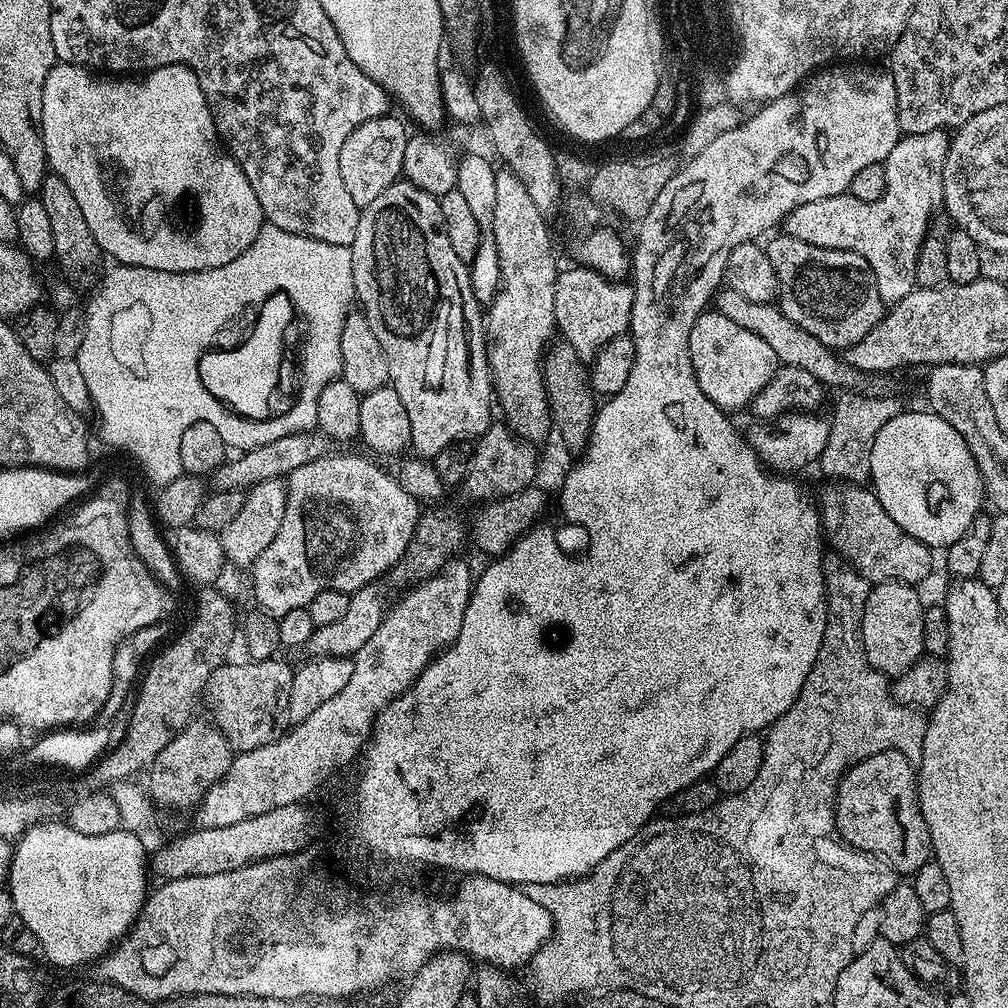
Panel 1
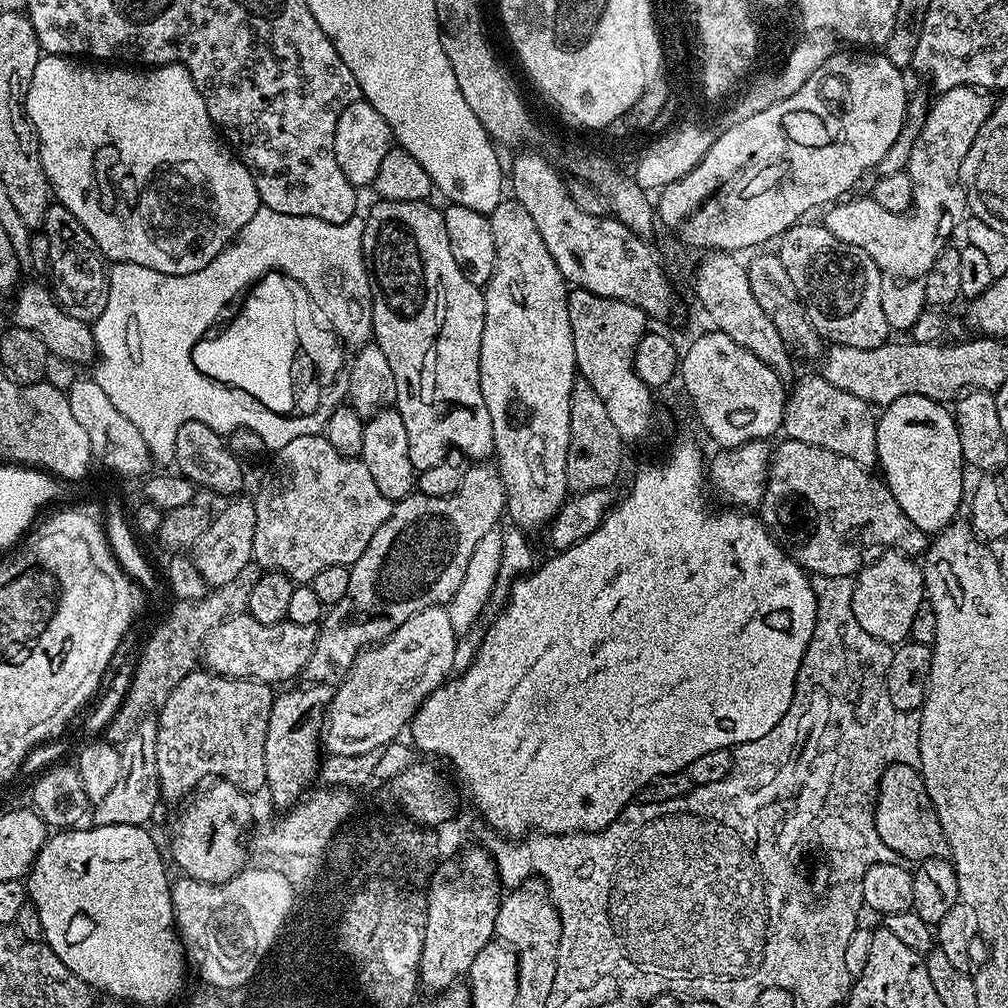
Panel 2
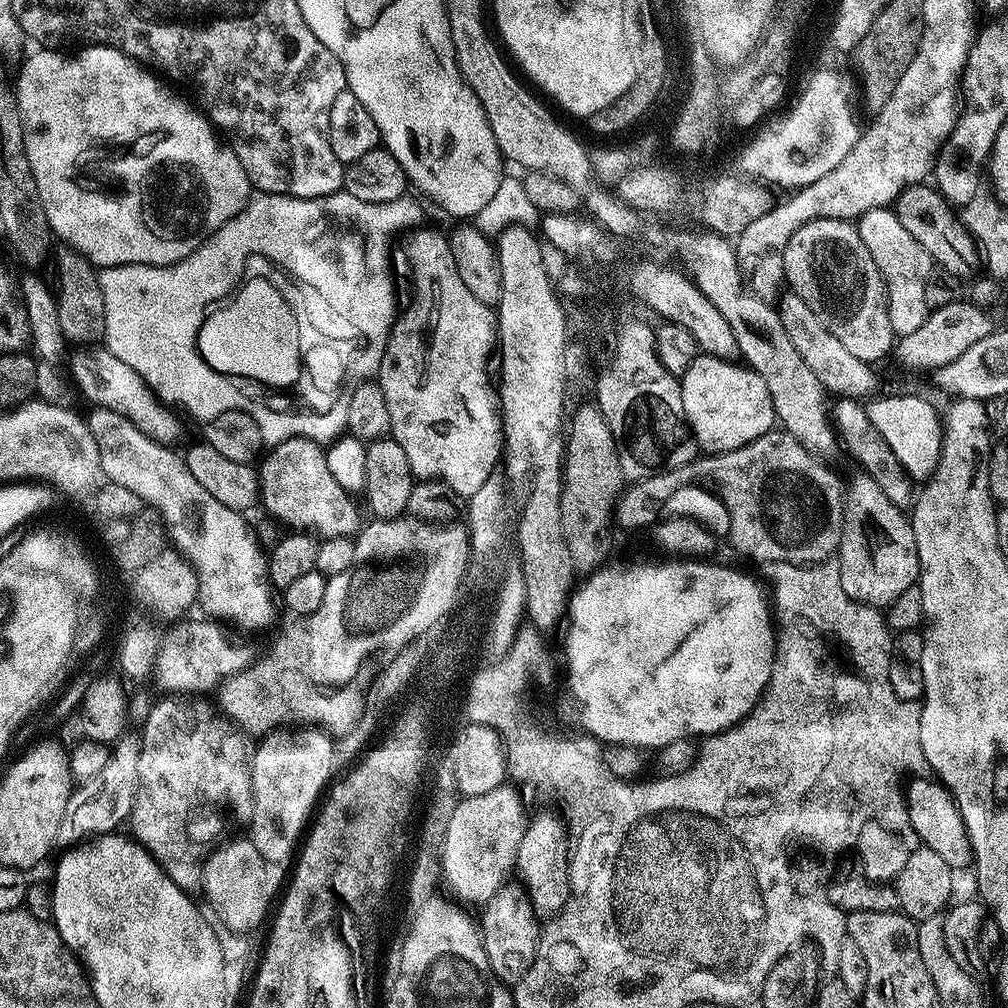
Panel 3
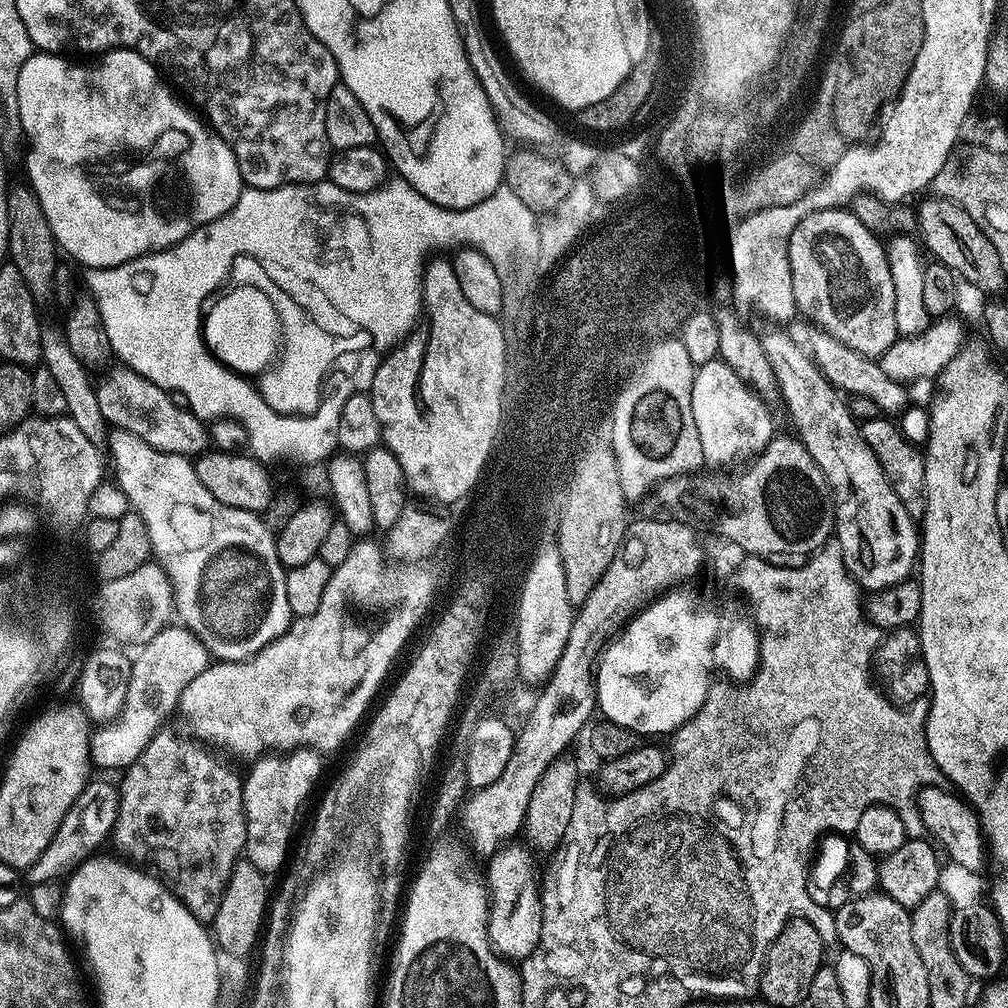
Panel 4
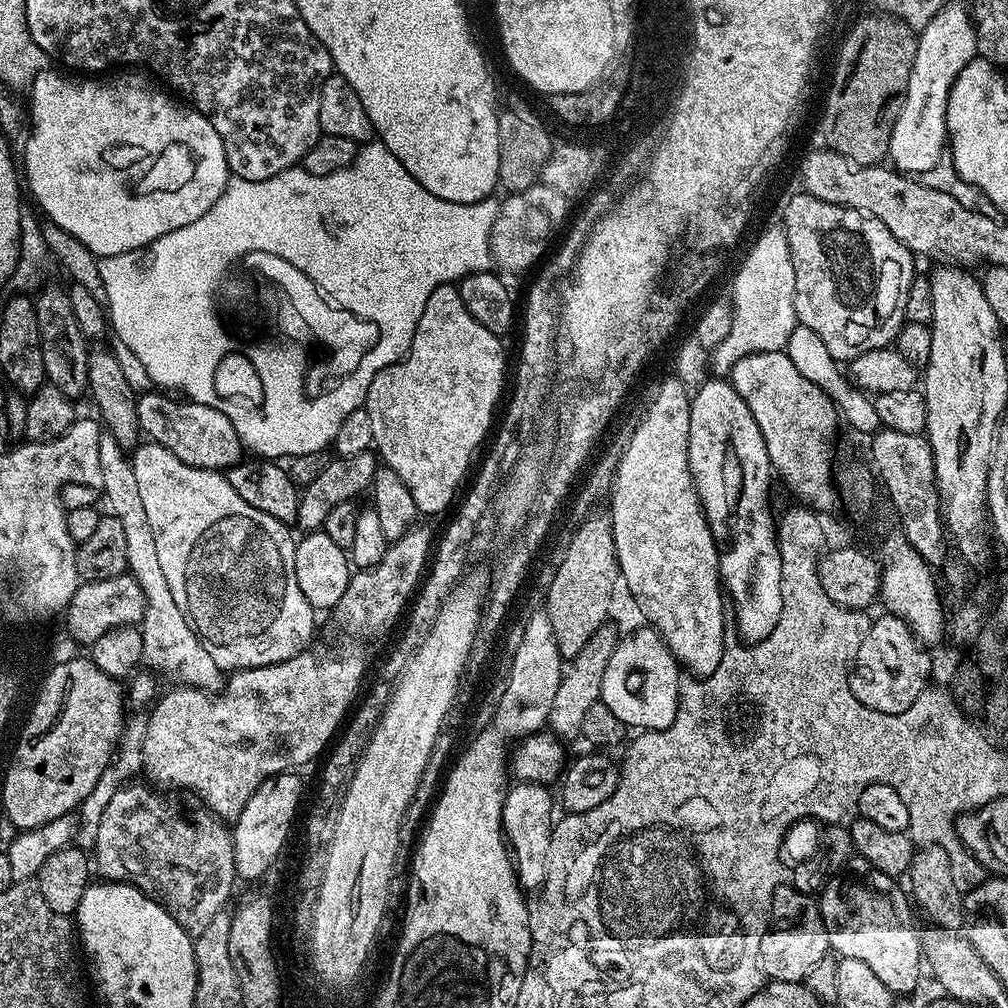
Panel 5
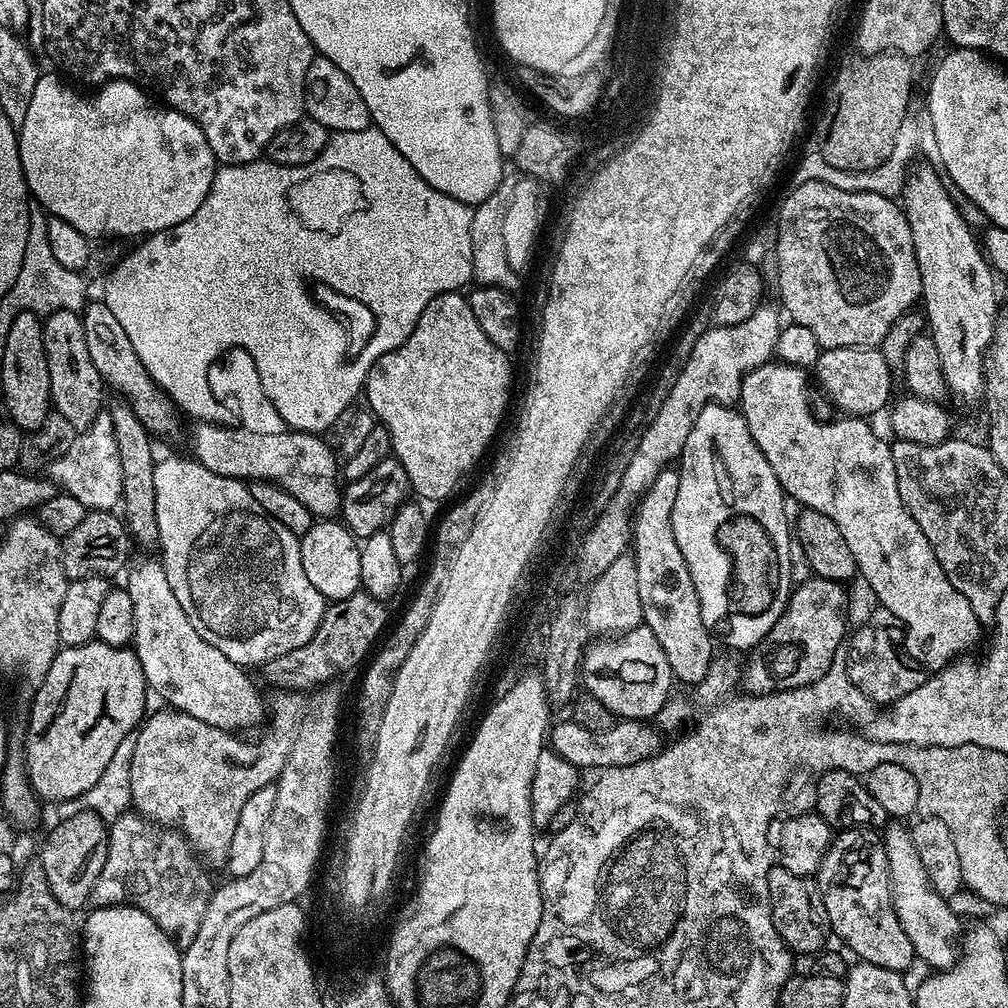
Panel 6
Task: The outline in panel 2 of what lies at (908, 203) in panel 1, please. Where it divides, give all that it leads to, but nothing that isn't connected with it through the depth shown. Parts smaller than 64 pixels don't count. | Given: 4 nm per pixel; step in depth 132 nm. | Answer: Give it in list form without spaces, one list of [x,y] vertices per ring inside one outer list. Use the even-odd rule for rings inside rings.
[[[955,88],[939,93],[936,101],[930,104],[920,125],[918,133],[919,143],[913,147],[906,165],[908,177],[912,180],[912,207],[907,212],[891,212],[882,210],[875,200],[852,200],[837,203],[829,207],[822,217],[824,227],[829,228],[842,242],[858,246],[874,258],[882,278],[882,311],[886,314],[889,329],[907,333],[918,322],[918,318],[926,310],[926,278],[934,266],[934,260],[940,252],[949,247],[952,231],[961,224],[969,211],[968,194],[960,183],[960,167],[970,150],[974,146],[974,138],[978,138],[978,130],[986,122],[986,118],[994,107],[993,97],[978,88]]]

